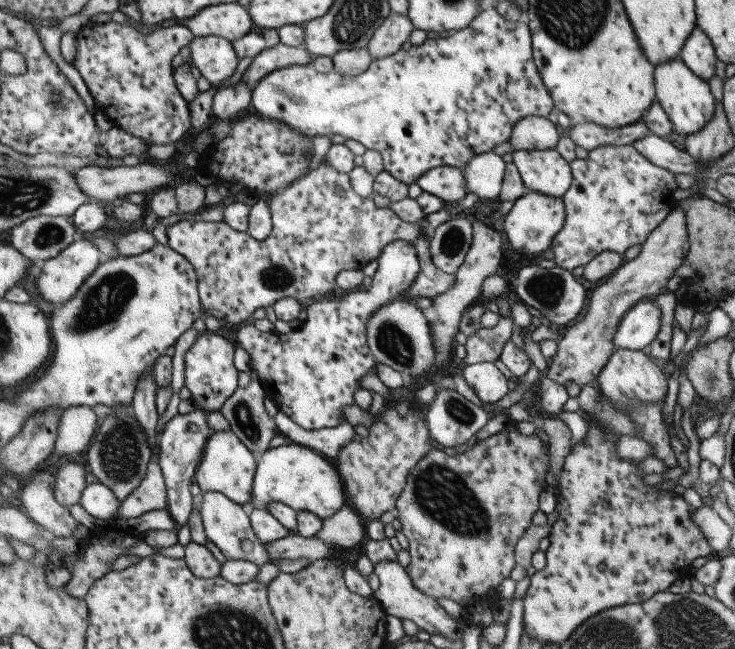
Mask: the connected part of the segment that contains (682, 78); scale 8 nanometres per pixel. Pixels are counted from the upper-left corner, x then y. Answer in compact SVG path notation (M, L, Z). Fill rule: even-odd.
M678 56L656 64L655 77L657 103L671 121L672 130L681 137L699 130L713 116L714 99L709 93L707 81L694 75Z

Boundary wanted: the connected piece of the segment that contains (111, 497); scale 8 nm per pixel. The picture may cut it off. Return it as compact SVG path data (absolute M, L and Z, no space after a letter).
M101 482L88 485L79 503L94 518L114 520L114 522L118 521L122 505L115 492Z

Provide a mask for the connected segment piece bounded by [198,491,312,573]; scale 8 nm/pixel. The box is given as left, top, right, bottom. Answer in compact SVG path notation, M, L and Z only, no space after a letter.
M205 491L198 500L202 509L202 518L206 528L208 539L213 542L227 559L248 560L263 566L265 562L270 561L277 565L281 572L297 573L299 570L305 570L312 564L312 560L302 558L301 561L283 559L273 561L269 556L265 545L253 530L250 510L245 506L233 502L222 492Z

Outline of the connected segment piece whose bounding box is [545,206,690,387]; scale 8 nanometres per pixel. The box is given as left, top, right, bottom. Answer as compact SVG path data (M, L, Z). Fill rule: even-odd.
M674 206L663 222L640 244L637 256L623 260L605 282L594 289L588 311L559 340L559 351L548 364L545 376L562 385L574 382L579 387L597 381L603 365L616 349L613 337L621 317L642 298L666 292L665 284L681 266L689 248L684 212Z

